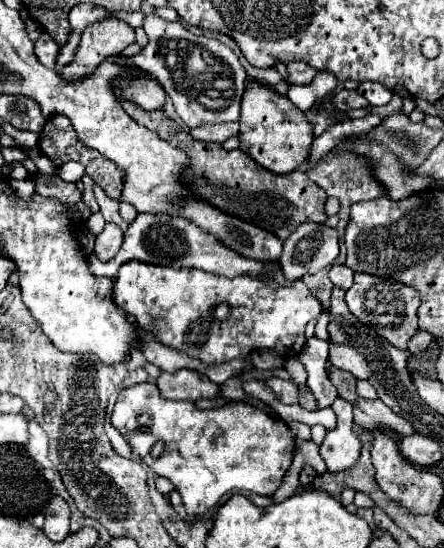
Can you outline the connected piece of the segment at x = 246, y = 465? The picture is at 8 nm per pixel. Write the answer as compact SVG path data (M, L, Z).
M149 381L119 393L111 413L111 425L141 455L151 471L175 485L191 517L209 513L231 489L271 497L289 471L295 453L295 439L289 425L249 403L233 401L201 411L193 401L165 401Z

